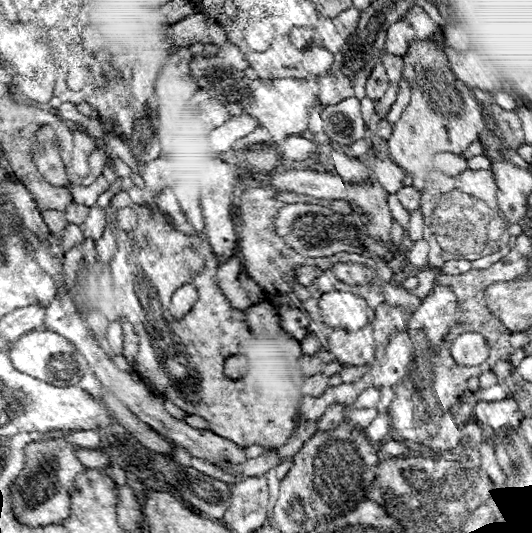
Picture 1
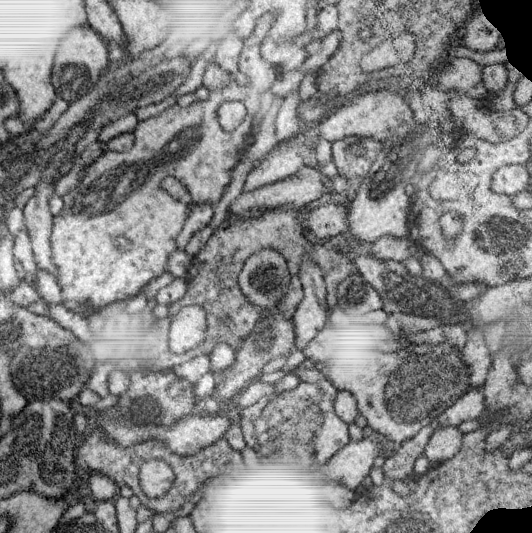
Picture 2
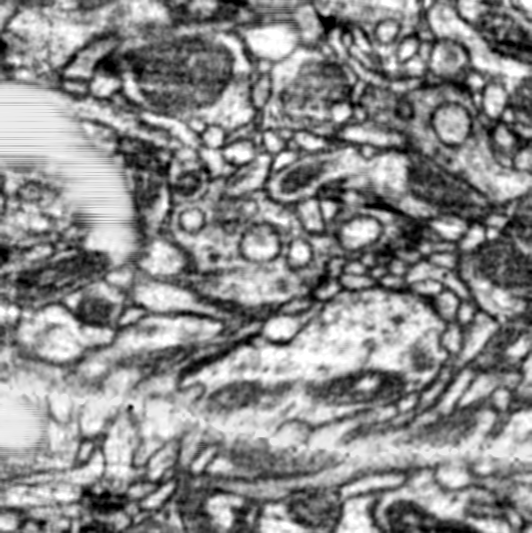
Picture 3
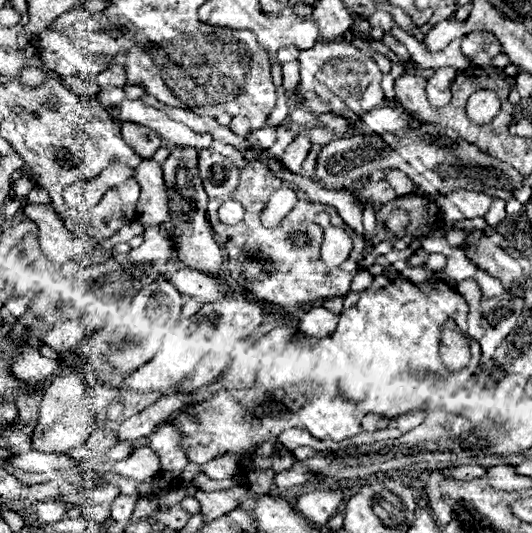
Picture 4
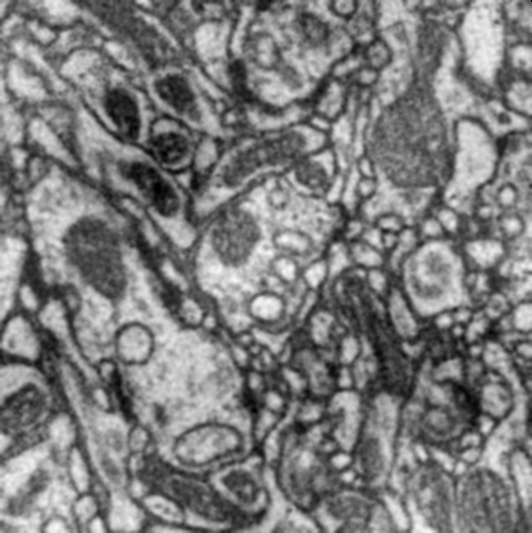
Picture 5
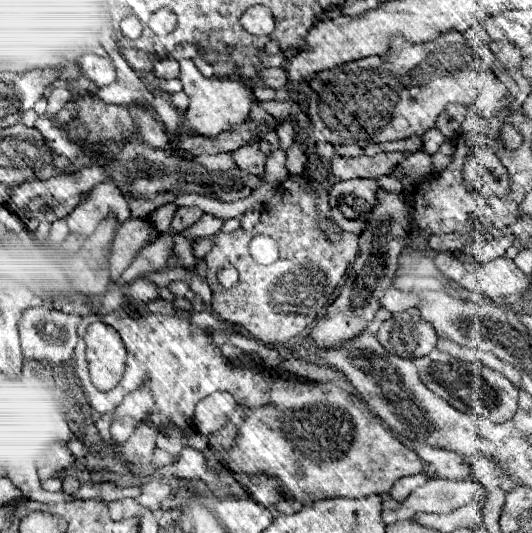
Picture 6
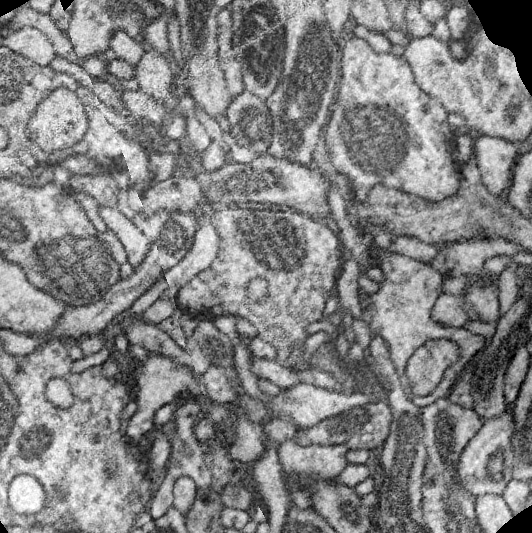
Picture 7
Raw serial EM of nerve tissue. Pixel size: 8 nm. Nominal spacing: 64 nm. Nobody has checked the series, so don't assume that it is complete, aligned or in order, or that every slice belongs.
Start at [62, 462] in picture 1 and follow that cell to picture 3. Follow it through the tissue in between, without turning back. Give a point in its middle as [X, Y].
[428, 528]

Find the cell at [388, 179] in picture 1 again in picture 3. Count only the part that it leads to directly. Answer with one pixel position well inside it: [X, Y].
[244, 153]

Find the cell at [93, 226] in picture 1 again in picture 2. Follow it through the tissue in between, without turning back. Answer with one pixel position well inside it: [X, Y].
[214, 78]

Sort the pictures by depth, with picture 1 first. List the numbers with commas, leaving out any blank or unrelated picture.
1, 2, 3, 4, 5, 6, 7

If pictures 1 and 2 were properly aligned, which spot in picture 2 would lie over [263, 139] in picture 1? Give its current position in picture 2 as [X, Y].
[342, 216]

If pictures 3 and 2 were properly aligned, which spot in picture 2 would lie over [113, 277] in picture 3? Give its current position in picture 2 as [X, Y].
[359, 181]

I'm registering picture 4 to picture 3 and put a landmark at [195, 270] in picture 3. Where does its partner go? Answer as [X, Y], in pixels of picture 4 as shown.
[238, 260]

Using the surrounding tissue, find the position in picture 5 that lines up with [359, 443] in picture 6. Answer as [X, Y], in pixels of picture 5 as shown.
[74, 210]

